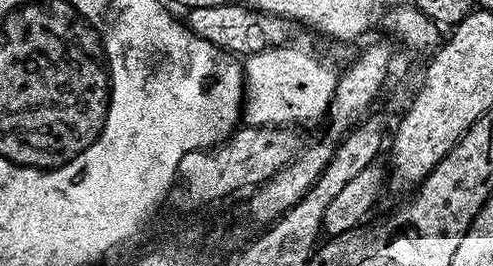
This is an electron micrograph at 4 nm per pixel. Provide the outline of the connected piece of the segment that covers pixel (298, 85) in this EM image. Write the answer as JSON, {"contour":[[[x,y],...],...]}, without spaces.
{"contour":[[[293,45],[266,47],[243,61],[243,121],[250,126],[299,125],[329,111],[338,74]]]}

